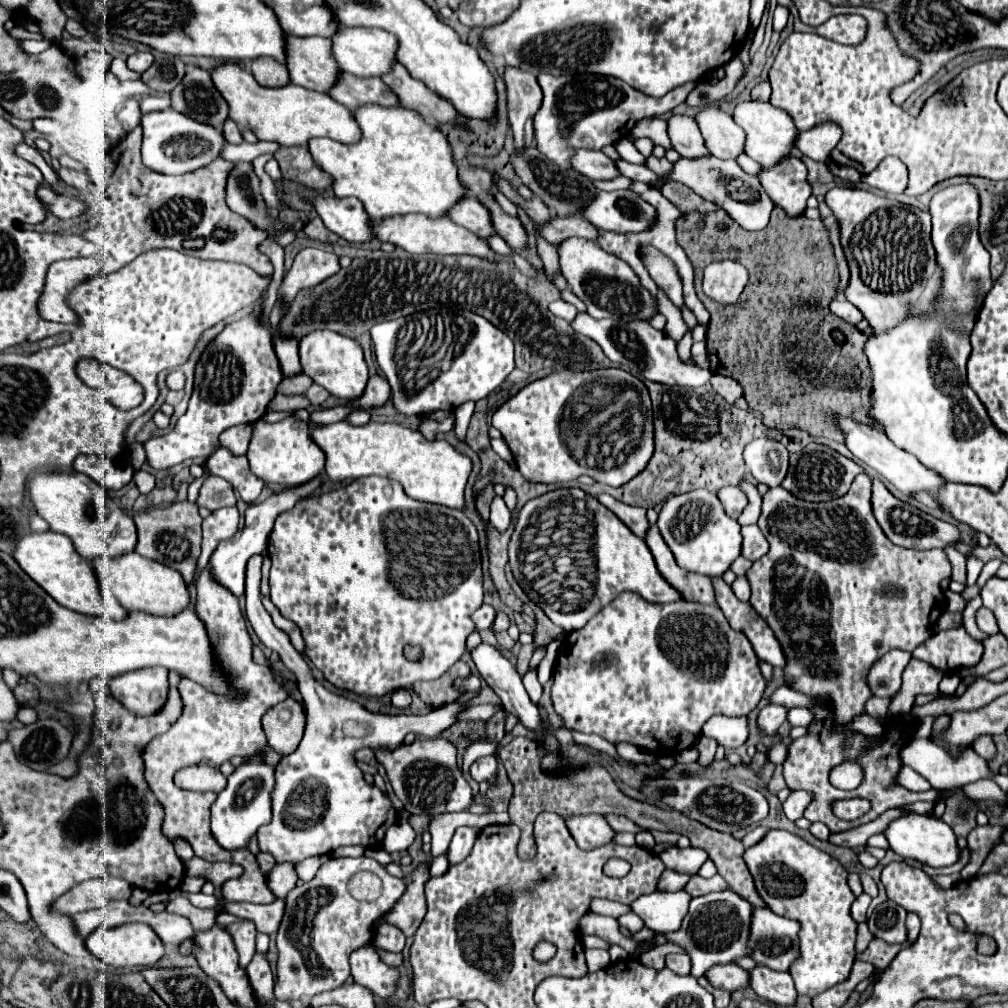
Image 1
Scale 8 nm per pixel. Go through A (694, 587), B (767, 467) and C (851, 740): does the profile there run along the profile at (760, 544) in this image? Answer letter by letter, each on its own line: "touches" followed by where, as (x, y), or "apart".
A: apart
B: apart
C: touches (766, 540)

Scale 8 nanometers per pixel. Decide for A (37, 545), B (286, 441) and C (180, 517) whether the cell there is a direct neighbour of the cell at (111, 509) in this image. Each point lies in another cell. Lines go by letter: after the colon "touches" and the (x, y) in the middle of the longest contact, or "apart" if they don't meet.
A: touches (73, 544)
B: apart
C: touches (136, 530)

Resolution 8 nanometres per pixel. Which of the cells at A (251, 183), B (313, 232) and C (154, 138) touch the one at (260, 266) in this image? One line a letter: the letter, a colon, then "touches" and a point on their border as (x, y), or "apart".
A: touches (236, 211)
B: apart
C: touches (164, 173)

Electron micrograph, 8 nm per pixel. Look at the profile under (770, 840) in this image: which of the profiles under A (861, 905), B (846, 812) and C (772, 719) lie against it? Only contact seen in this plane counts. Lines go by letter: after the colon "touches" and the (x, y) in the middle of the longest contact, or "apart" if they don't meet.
A: touches (850, 911)
B: apart
C: apart

